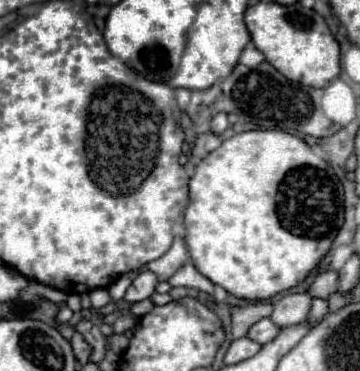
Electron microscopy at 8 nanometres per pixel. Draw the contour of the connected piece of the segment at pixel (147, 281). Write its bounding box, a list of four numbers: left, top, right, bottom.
[123,270,159,302]

